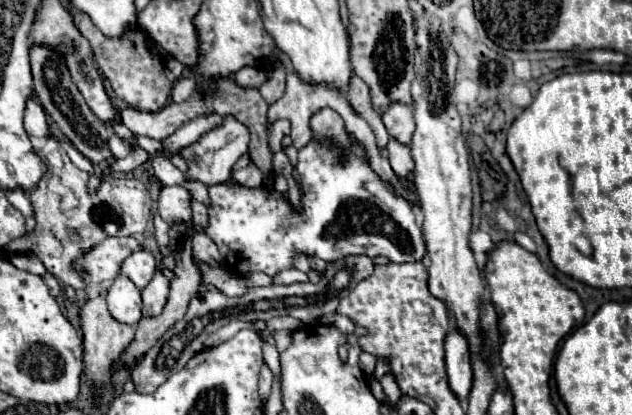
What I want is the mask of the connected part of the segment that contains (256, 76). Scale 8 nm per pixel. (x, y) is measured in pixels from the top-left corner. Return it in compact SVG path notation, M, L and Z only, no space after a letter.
M249 65L235 73L235 83L241 85L241 87L259 87L265 79L267 79L267 75L265 75L263 69L249 67Z

